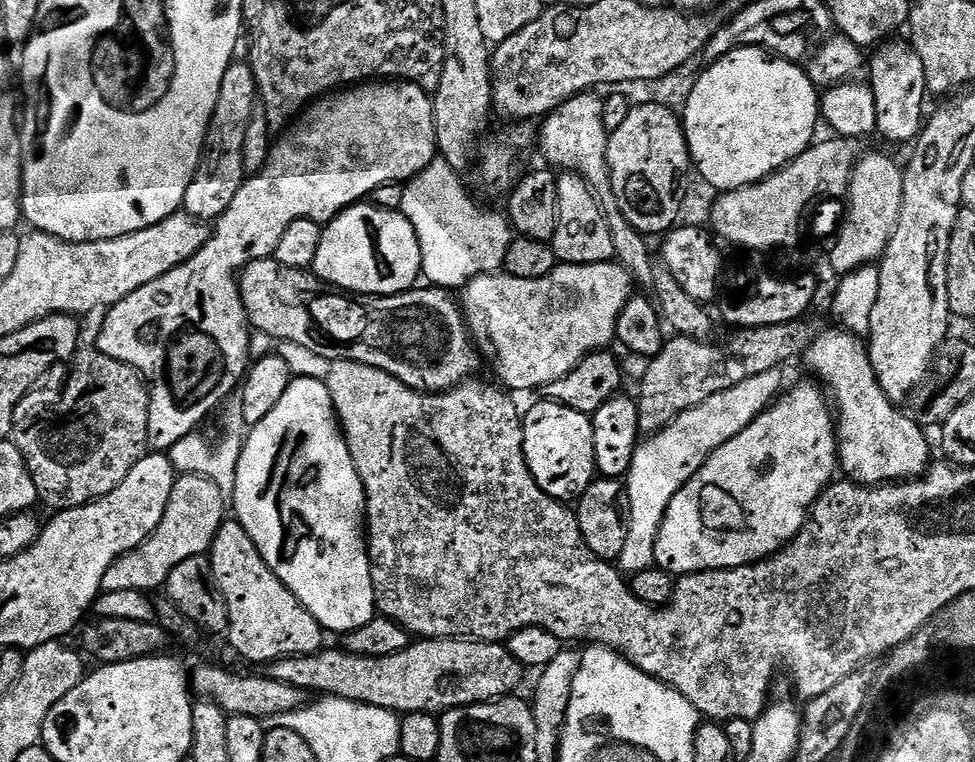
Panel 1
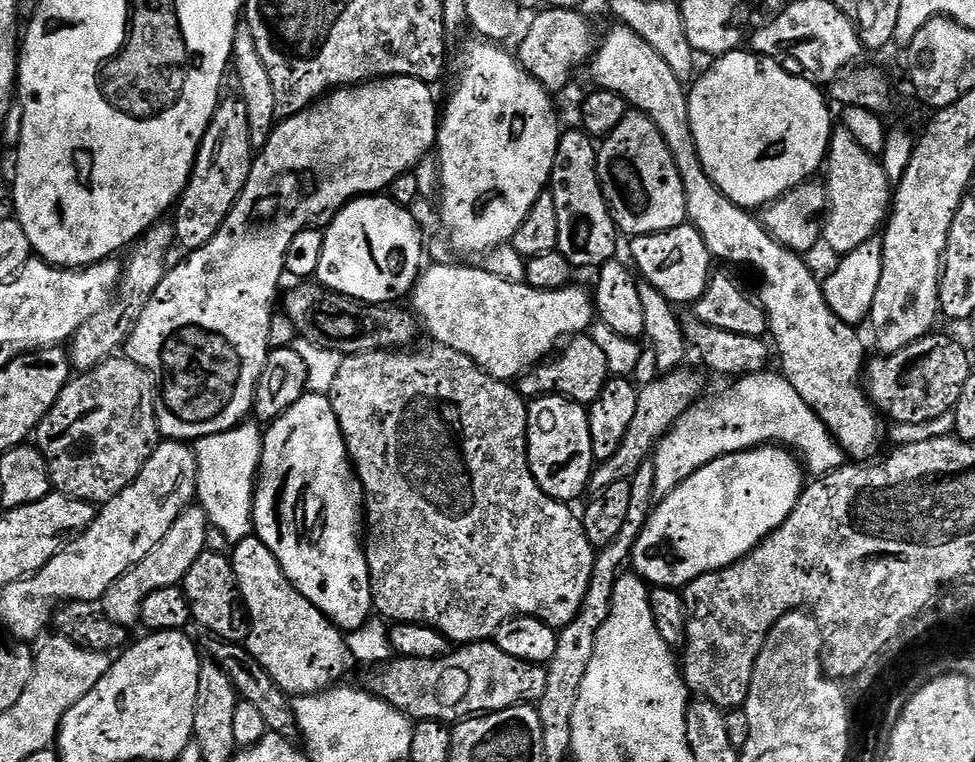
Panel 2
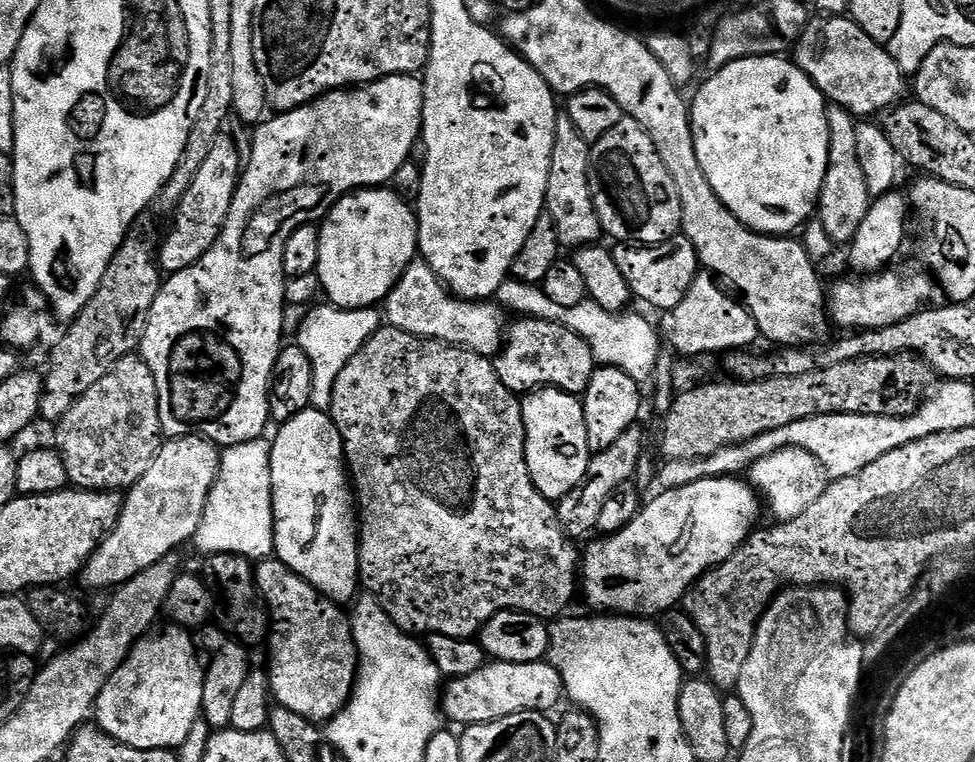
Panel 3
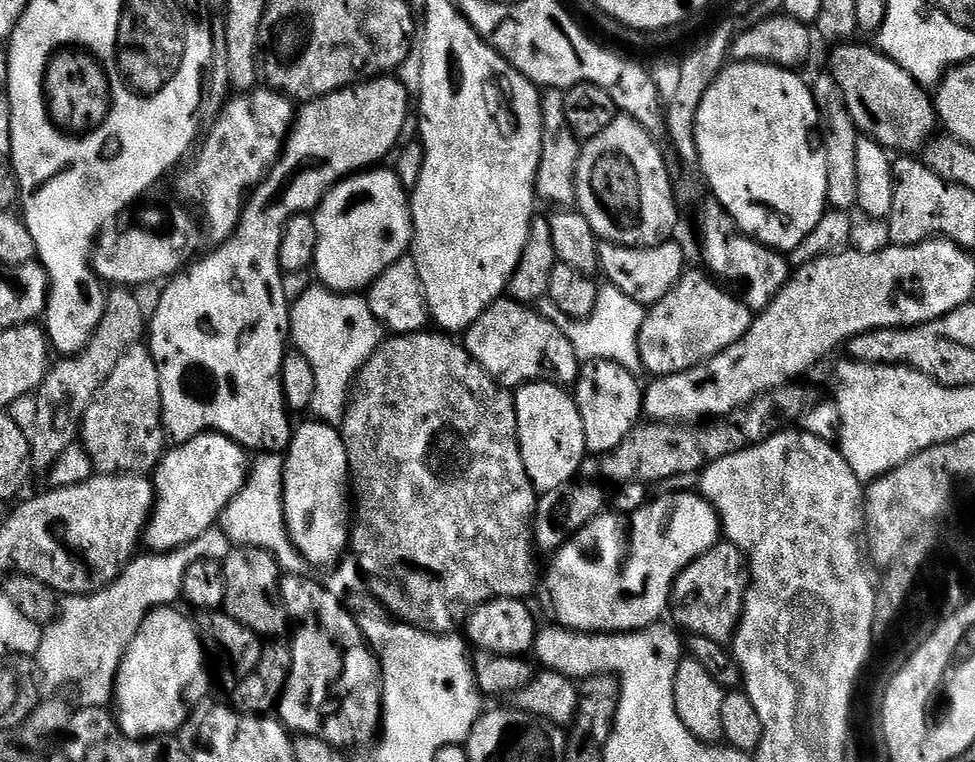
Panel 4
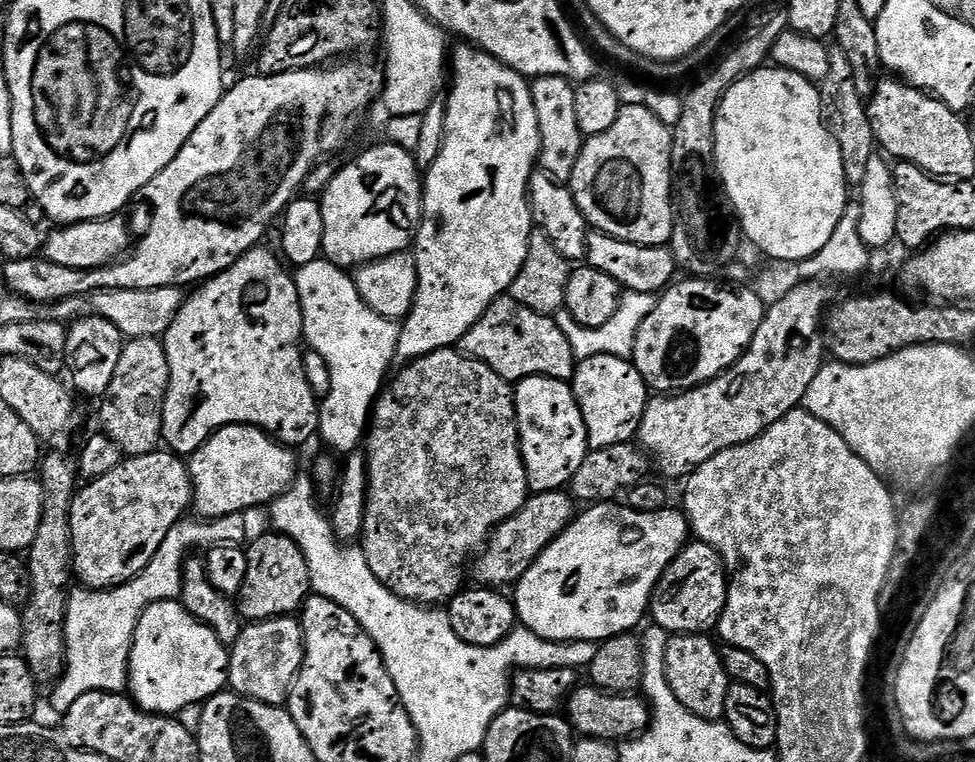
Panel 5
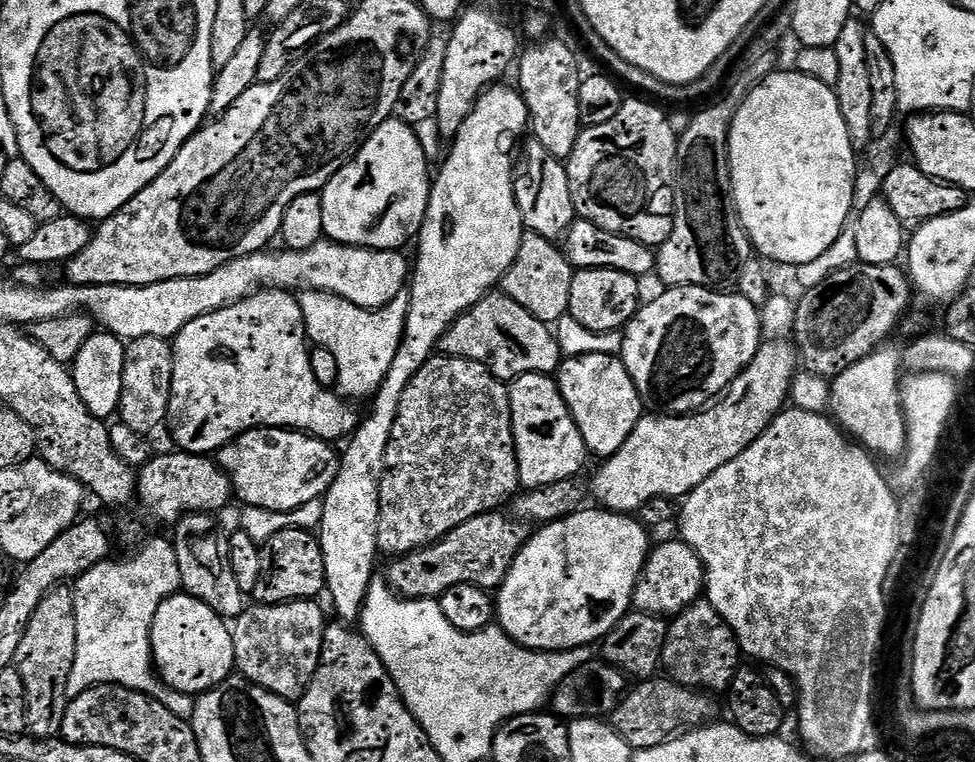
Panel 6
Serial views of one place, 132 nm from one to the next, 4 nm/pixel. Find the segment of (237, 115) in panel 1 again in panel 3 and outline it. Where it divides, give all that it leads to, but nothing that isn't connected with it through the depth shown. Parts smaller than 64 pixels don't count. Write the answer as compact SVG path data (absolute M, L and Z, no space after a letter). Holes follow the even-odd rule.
M221 134L218 138L214 138L214 147L210 149L210 155L203 160L202 167L198 169L198 174L194 177L190 190L186 190L186 198L182 198L175 216L171 217L172 229L169 230L168 236L166 232L162 243L159 245L159 266L165 273L181 272L190 266L194 266L194 262L202 259L210 250L210 246L214 246L214 242L218 242L226 218L230 214L230 206L234 202L234 194L240 184L241 175L242 152L240 156L239 146L228 137L228 134Z

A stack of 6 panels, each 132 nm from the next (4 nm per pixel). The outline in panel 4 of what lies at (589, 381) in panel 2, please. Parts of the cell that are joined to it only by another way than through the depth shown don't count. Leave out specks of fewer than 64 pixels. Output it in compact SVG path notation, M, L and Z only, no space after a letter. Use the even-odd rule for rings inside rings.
M495 300L469 326L466 347L493 380L509 390L537 382L572 386L580 379L582 360L576 355L570 338L554 326L554 322L541 316L535 307L521 304L519 300Z

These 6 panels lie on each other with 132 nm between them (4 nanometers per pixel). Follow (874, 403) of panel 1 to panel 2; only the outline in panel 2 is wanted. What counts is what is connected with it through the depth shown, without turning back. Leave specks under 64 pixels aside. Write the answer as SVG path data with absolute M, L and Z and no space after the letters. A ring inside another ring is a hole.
M613 23L613 28L608 33L603 33L599 41L596 54L590 61L592 68L592 80L597 89L613 92L624 97L635 111L644 113L658 126L674 162L678 166L678 174L682 178L682 186L686 194L686 206L688 207L688 220L693 228L702 234L708 251L717 261L725 260L728 264L745 264L753 268L764 279L764 285L760 288L758 303L768 314L768 332L772 336L771 343L774 352L780 355L779 371L798 390L798 398L822 418L822 422L828 427L828 433L833 436L845 457L852 462L868 462L880 448L880 423L882 417L876 411L873 403L868 398L865 385L861 383L866 372L866 355L864 356L864 344L855 327L847 324L835 316L824 297L824 285L811 273L805 257L798 252L791 252L786 246L782 246L764 228L759 219L756 220L751 211L739 208L730 198L723 196L716 188L716 184L706 174L706 170L700 161L698 146L694 142L694 134L690 126L690 110L688 109L688 92L685 85L662 62L650 42L642 42L634 30L630 30L624 24Z

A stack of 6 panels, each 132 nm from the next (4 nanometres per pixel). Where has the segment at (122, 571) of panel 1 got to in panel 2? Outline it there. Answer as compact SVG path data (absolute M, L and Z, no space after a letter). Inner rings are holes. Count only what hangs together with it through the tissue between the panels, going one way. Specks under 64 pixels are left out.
M200 506L185 508L178 522L170 526L166 538L162 538L162 542L158 542L158 546L154 546L154 550L150 550L150 554L142 558L142 562L138 562L129 572L122 574L122 578L118 578L118 582L114 582L110 590L106 590L102 601L104 615L124 630L129 630L128 628L134 627L135 624L139 625L144 599L154 594L154 590L175 588L183 581L190 566L194 566L194 562L198 562L198 558L209 547L208 532L210 533L209 520L203 508Z

